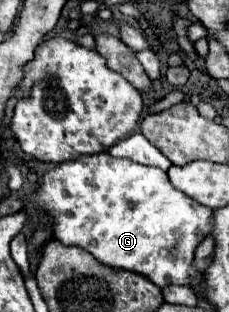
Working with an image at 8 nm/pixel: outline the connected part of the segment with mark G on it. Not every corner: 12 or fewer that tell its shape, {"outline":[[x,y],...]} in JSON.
{"outline":[[82,156],[32,200],[54,238],[194,286],[210,208],[160,168]]}

